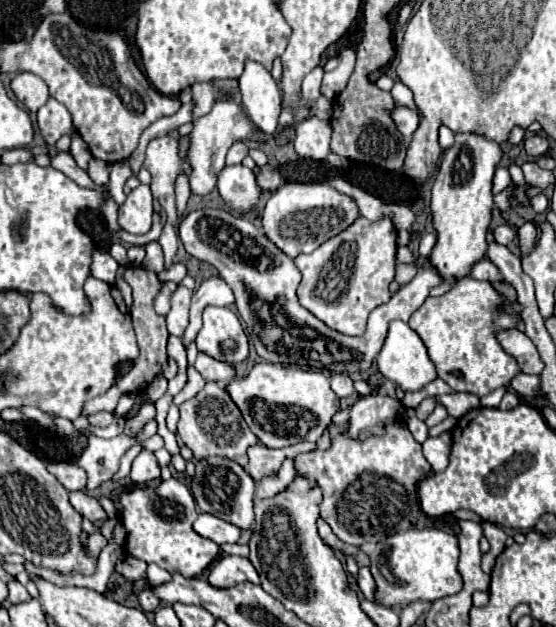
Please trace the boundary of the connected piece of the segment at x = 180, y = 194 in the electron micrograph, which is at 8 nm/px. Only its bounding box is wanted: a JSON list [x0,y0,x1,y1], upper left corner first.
[176,176,191,218]

